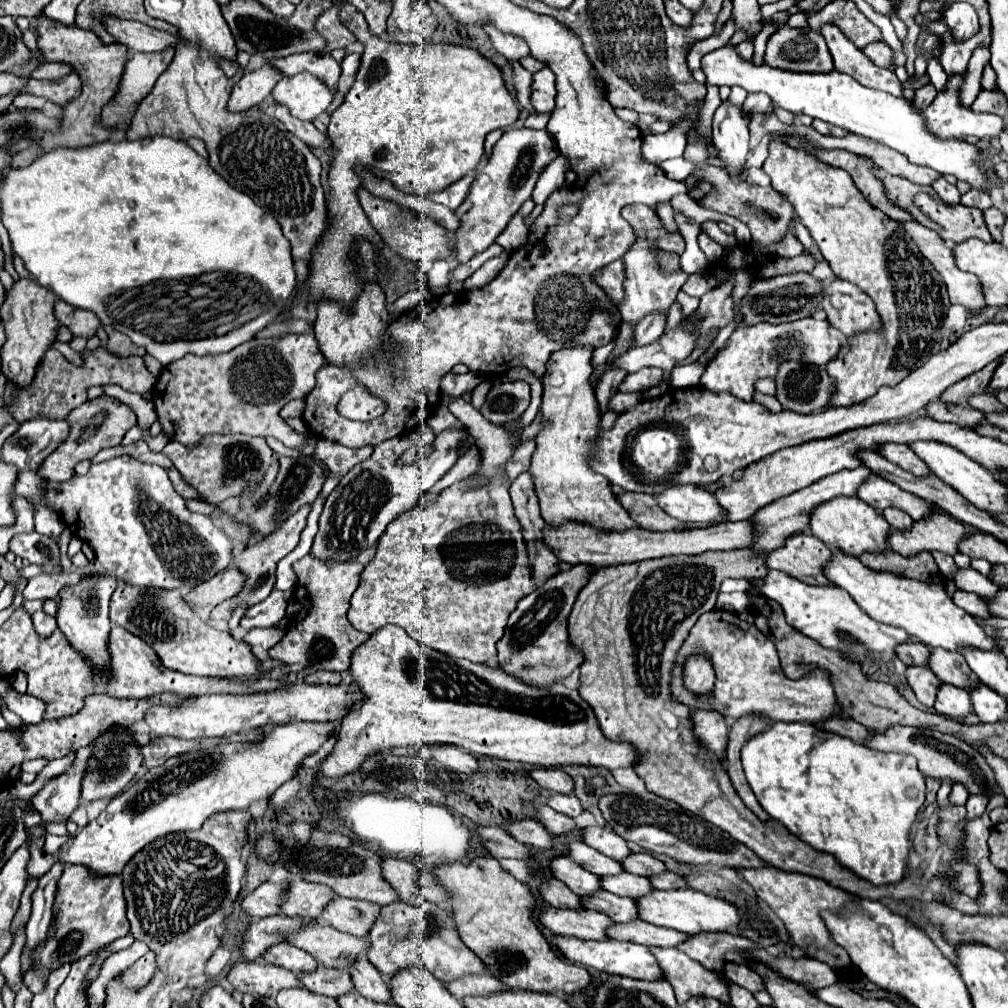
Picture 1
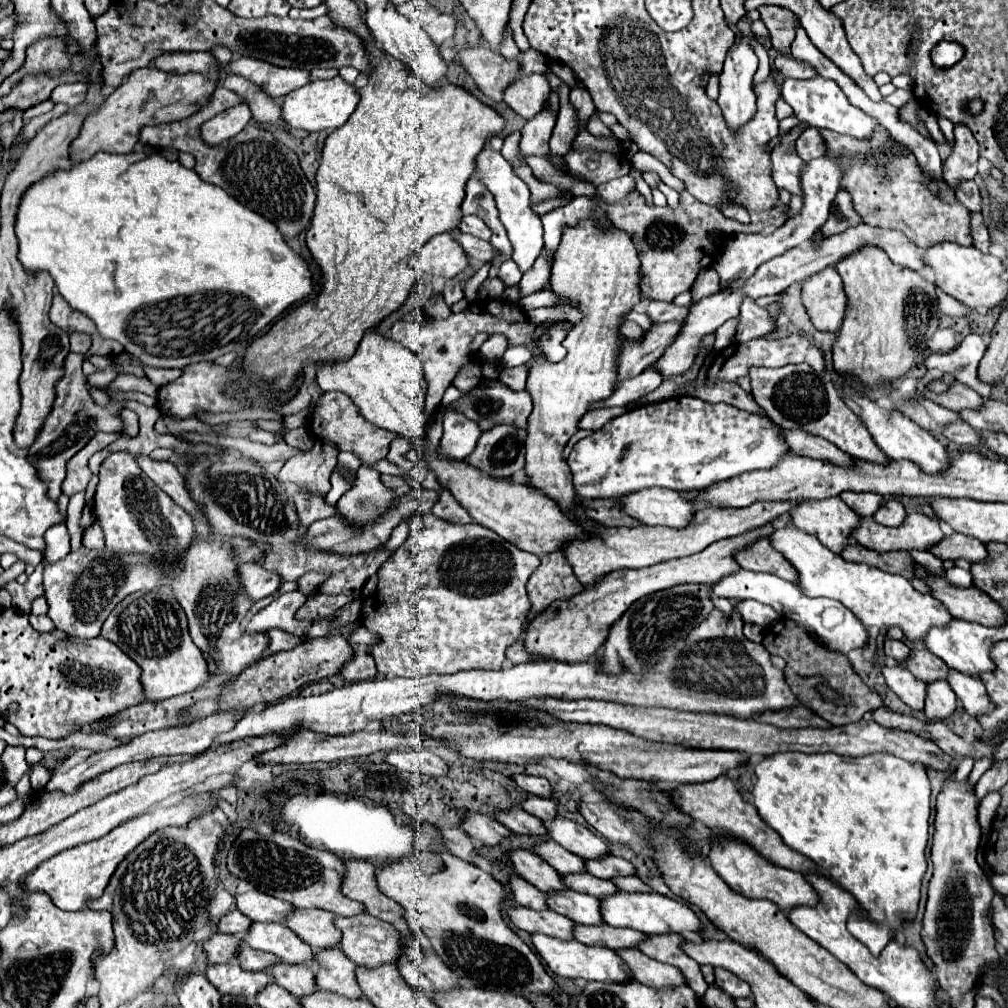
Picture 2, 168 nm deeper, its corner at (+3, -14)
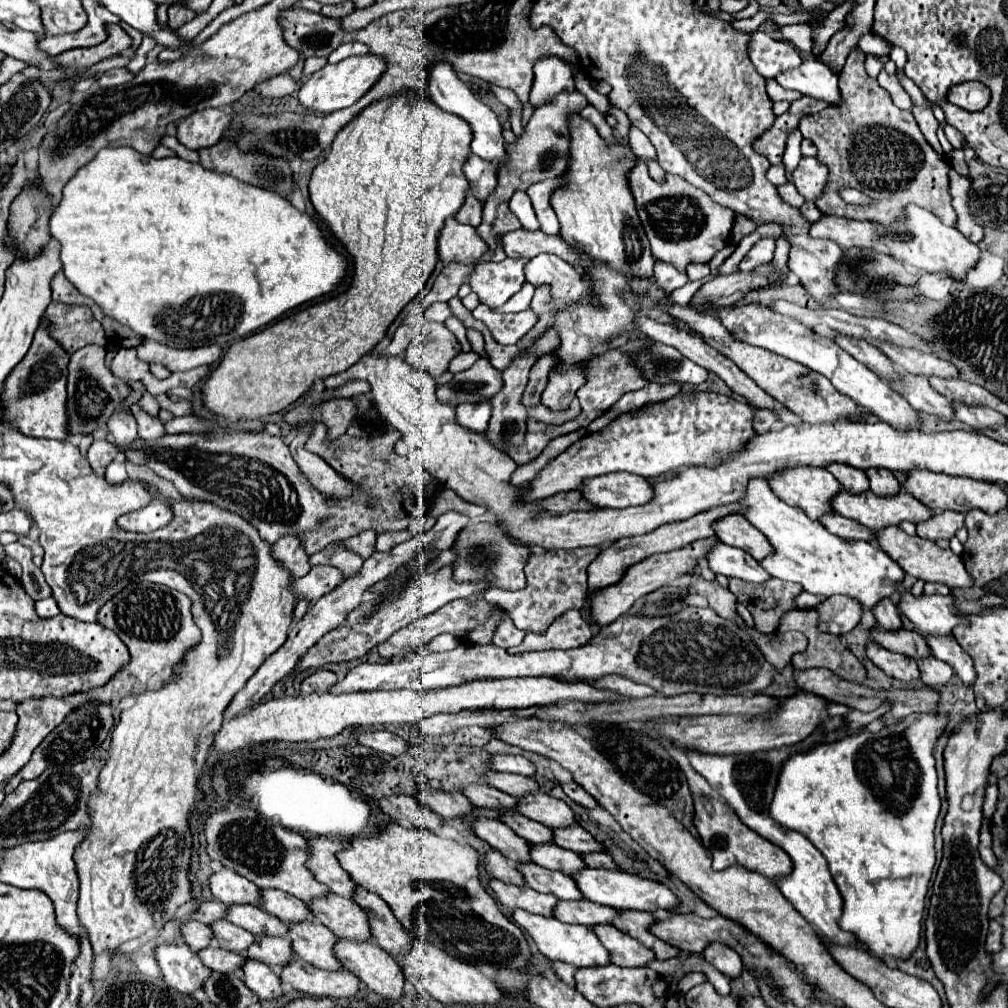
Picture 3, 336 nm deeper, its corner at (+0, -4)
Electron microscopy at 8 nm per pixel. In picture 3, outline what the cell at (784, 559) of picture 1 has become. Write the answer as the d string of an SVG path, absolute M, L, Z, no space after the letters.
M728 514L714 522L714 532L720 542L730 544L734 548L742 548L752 554L756 560L772 554L770 542L758 532L758 528L750 526L750 522L742 514Z

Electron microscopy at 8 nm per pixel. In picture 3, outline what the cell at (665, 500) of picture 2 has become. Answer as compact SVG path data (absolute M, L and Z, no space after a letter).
M604 474L586 478L580 488L582 496L598 508L628 508L652 500L652 484L636 474Z

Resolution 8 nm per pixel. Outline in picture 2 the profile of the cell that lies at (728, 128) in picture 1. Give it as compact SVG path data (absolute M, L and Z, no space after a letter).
M745 16L739 18L737 28L739 28L741 36L735 36L735 46L731 46L731 52L727 52L725 66L723 66L723 72L721 72L721 92L719 92L719 98L717 98L717 104L723 112L725 122L727 122L727 128L733 134L739 132L755 116L757 106L755 106L755 94L751 90L751 80L753 80L757 66L759 66L759 58L757 58L757 54L751 46L751 40L755 38L753 32L751 32L751 20L747 20Z

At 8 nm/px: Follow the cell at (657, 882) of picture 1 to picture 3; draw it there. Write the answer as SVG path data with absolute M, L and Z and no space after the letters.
M588 852L586 856L582 856L582 860L586 860L586 864L590 868L610 868L610 870L616 870L618 868L614 864L614 860L608 854L604 854L604 852L594 852L594 854Z

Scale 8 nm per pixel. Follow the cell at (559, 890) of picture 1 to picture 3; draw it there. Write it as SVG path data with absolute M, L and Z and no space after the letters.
M488 850L482 864L492 878L498 878L498 880L504 880L506 884L516 884L516 886L524 884L522 874L518 874L518 870L512 868L512 864L506 862L506 858L498 850Z

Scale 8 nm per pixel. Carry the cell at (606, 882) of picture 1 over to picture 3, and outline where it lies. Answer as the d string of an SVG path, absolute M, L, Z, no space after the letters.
M528 842L528 852L530 852L530 860L534 864L550 868L550 870L572 874L572 872L586 868L586 864L580 860L580 856L576 852L564 850L556 844L530 844Z

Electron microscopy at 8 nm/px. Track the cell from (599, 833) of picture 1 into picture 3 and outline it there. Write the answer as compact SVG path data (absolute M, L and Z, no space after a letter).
M532 792L530 796L518 798L518 812L530 820L536 820L548 828L560 828L574 824L574 812L558 798L544 792Z

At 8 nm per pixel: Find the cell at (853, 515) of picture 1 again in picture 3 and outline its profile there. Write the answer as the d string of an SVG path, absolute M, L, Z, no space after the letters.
M786 468L768 478L772 492L790 506L802 508L812 520L832 512L832 498L842 490L826 468Z

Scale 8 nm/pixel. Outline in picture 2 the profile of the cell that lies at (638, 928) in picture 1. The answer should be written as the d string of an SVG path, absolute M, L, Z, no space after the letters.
M609 924L603 926L575 926L575 940L587 946L603 946L611 950L621 948L637 948L639 942L647 940L647 934L631 930L631 928L615 928Z

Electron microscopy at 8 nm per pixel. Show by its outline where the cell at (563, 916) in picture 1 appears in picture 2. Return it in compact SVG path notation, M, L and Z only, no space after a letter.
M513 906L509 908L511 922L529 934L545 934L559 940L573 940L575 922L571 922L567 916L555 914L553 910L531 910L525 906Z

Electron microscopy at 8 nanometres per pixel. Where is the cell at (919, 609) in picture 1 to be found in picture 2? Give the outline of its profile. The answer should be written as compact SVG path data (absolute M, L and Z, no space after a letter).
M795 526L775 530L769 540L795 566L795 570L799 572L797 584L805 590L807 596L825 596L839 600L861 620L865 628L883 630L899 626L903 630L903 636L915 644L923 642L931 626L947 626L947 622L953 620L949 610L937 598L915 590L907 578L887 574L867 564L845 562L839 554L825 548L815 536L803 534L803 530Z

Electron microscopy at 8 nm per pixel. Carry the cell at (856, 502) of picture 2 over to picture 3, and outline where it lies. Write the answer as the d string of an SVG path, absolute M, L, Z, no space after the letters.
M830 464L830 468L826 470L830 470L836 476L836 480L842 484L842 488L852 494L868 490L866 472L858 472L858 468L846 468L846 464Z

